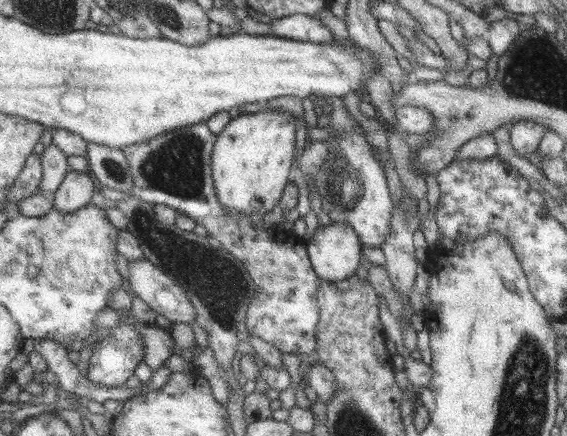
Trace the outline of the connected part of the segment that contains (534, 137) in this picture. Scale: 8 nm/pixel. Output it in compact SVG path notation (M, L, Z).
M521 119L509 127L509 143L518 156L533 153L538 149L545 125L539 125L531 119Z

